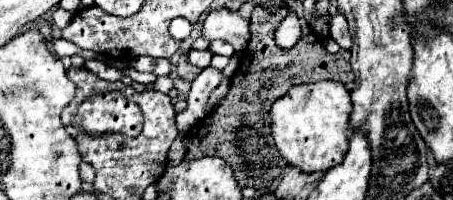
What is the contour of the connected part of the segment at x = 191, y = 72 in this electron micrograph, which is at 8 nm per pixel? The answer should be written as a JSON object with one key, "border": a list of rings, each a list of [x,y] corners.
{"border":[[[182,55],[180,61],[178,61],[176,71],[178,71],[178,75],[180,75],[184,81],[192,81],[192,79],[198,77],[198,73],[200,73],[202,69],[198,69],[196,65],[192,65],[192,63],[188,61],[188,55]]]}

